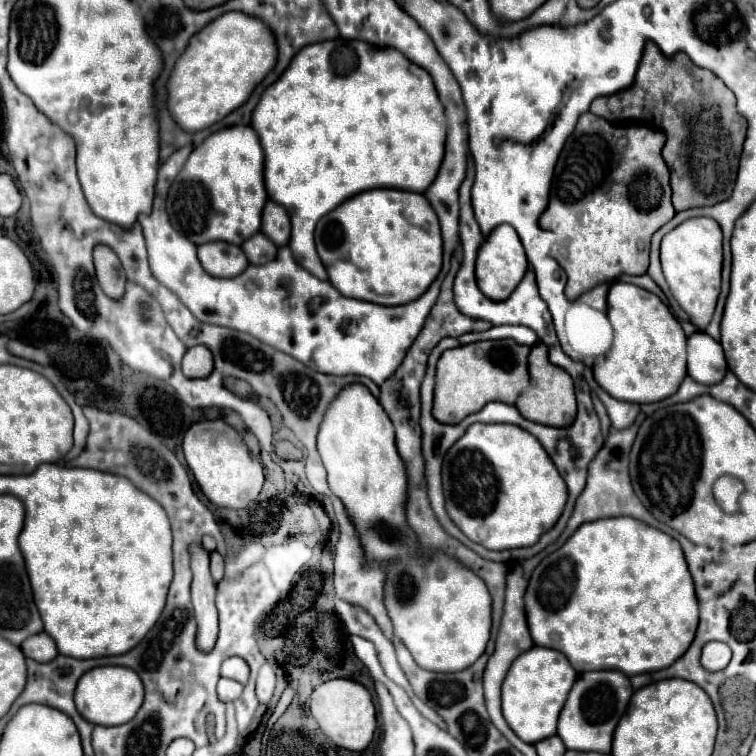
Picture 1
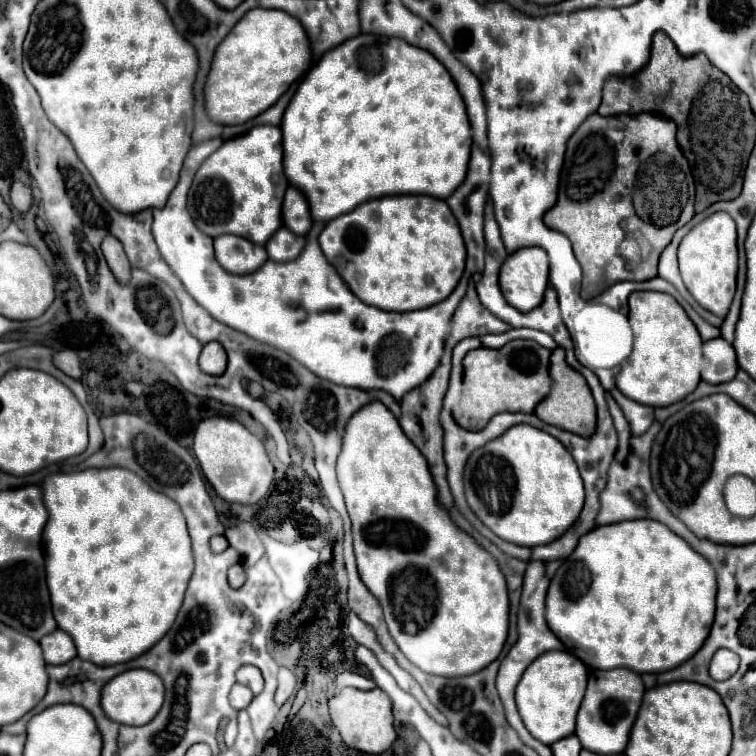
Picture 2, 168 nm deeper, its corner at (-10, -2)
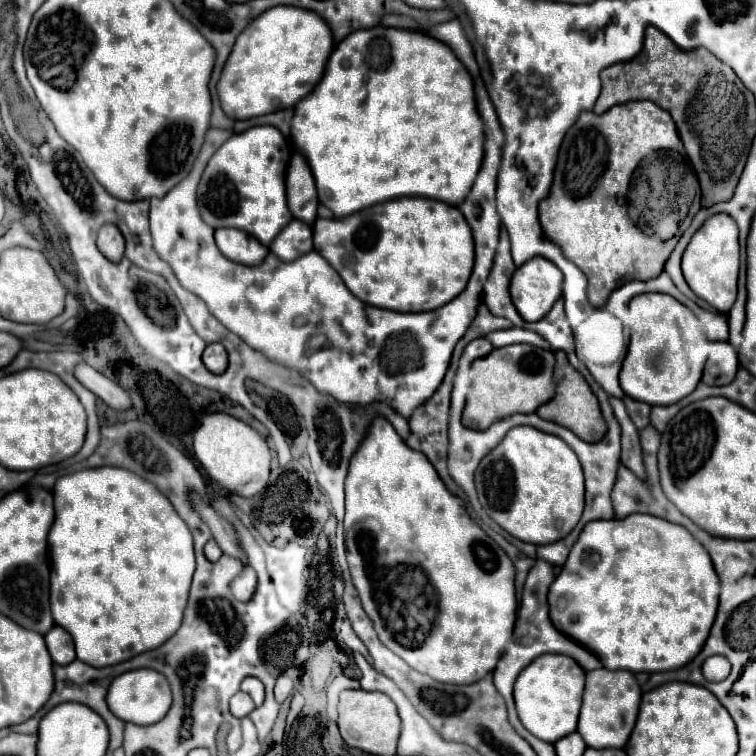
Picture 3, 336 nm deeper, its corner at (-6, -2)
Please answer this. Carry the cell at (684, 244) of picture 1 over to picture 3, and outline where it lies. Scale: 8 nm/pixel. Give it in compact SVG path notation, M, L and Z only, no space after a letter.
M713 214L693 234L681 260L683 276L691 290L709 302L715 310L727 314L737 298L737 274L739 274L739 240L737 224L727 214Z

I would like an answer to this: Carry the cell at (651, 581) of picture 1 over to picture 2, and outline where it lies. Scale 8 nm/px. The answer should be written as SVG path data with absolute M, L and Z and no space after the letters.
M627 520L627 522L619 522L611 526L597 526L595 530L587 532L579 540L579 546L575 548L575 552L561 564L561 568L555 572L551 580L551 586L547 592L547 612L545 614L547 614L547 624L555 632L555 636L589 668L599 668L599 670L629 668L639 674L665 672L689 660L703 646L705 638L709 636L713 618L715 618L715 594L717 594L717 580L715 580L713 566L699 552L695 552L681 536L677 536L665 524L657 520Z

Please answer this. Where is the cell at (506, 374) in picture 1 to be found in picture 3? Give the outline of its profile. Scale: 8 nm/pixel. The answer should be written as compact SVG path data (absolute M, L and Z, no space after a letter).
M511 344L493 348L489 356L477 358L471 364L471 390L463 408L463 424L471 430L487 430L495 420L511 414L531 414L555 394L553 384L555 356L531 344Z

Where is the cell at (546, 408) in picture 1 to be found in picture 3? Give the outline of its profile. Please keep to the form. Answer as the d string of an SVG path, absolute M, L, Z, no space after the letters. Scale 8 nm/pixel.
M555 352L555 370L553 370L553 378L557 384L557 394L553 400L549 400L547 404L537 408L537 416L541 416L543 420L555 422L559 426L569 428L575 436L579 436L581 440L587 442L599 442L607 430L603 418L601 418L601 410L599 410L599 402L595 398L595 394L591 392L589 384L585 382L585 378L567 362L565 352Z

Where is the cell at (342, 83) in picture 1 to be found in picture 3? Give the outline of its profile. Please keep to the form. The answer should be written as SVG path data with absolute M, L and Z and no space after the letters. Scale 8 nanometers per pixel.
M375 26L371 30L357 30L355 34L349 34L343 42L335 46L325 66L323 78L313 88L313 92L301 98L301 102L297 102L295 106L295 114L291 120L291 140L295 148L303 154L303 158L307 160L313 172L319 202L325 204L339 218L353 214L355 210L363 210L375 202L385 202L401 196L425 196L425 198L435 198L451 206L457 206L467 196L467 190L471 190L475 174L479 172L479 162L483 158L483 128L475 108L473 80L465 70L465 66L455 58L455 54L445 44L433 40L431 36L425 36L421 32L411 32L411 30L385 28L385 26Z

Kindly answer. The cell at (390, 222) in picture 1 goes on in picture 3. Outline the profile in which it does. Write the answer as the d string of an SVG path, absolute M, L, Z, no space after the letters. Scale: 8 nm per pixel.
M395 198L345 218L317 220L313 242L359 300L395 312L427 312L447 304L467 286L473 268L473 238L463 214L455 206L431 198Z

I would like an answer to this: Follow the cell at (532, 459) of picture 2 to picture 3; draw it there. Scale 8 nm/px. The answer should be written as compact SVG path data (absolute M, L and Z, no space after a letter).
M517 426L507 432L479 462L475 488L481 506L503 530L535 546L567 536L583 512L583 472L575 452L557 436L533 426Z

